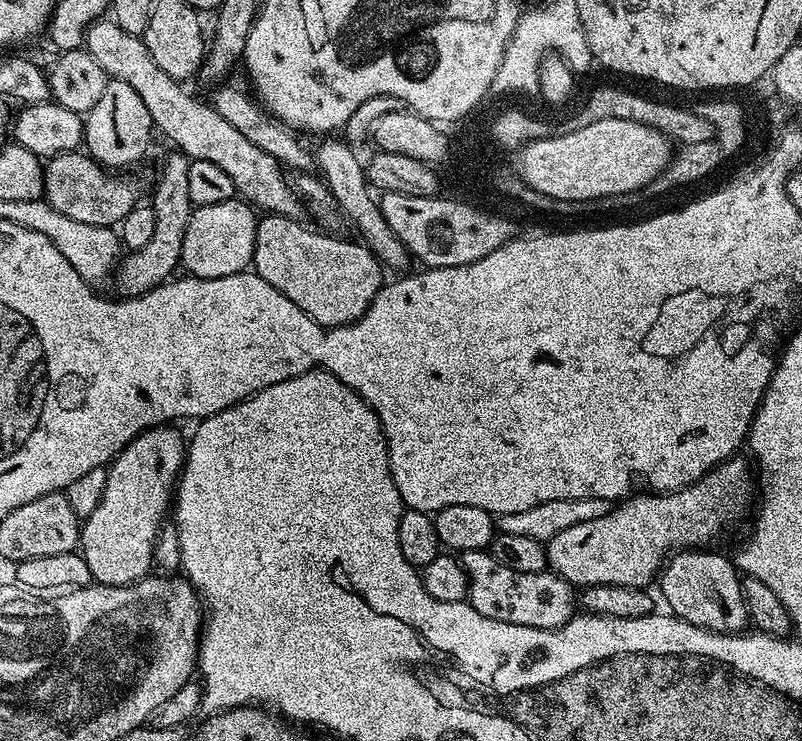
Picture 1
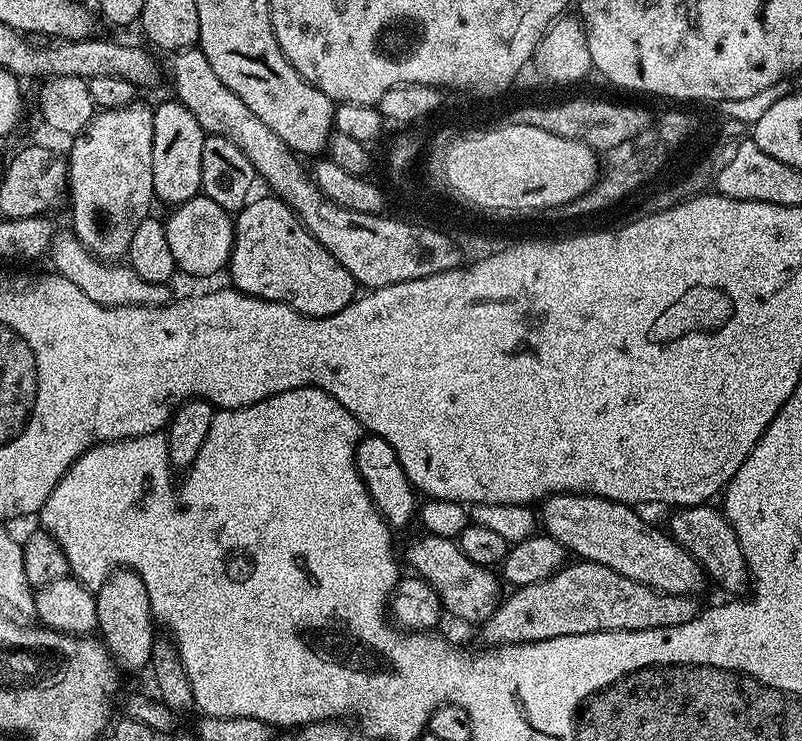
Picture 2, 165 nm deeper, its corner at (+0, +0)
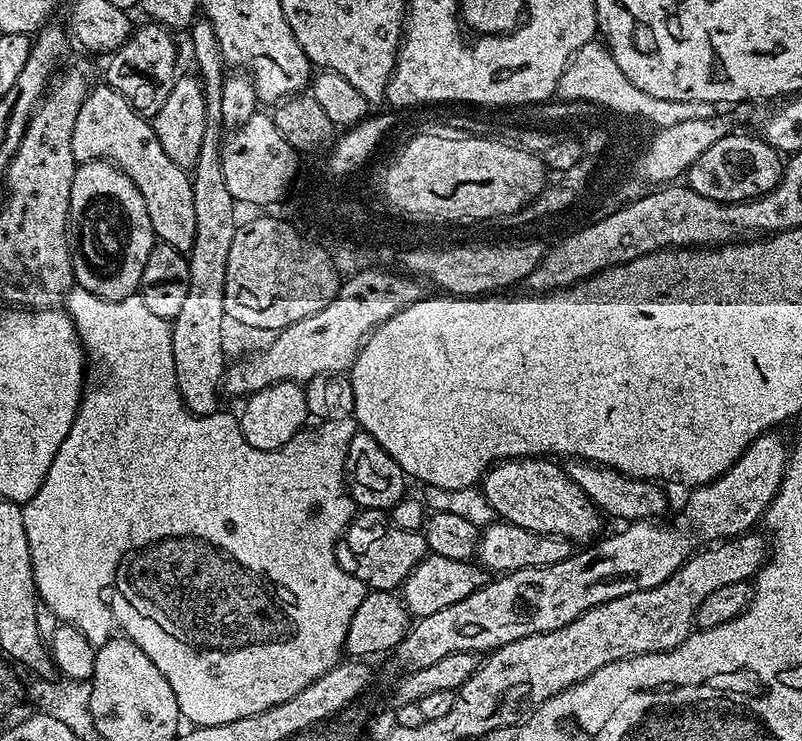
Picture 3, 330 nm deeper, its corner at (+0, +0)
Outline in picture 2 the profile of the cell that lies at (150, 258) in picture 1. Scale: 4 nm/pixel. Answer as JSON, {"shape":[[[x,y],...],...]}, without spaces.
{"shape":[[[169,98],[165,104],[155,105],[154,146],[152,147],[152,169],[154,170],[154,196],[167,206],[185,204],[201,195],[202,146],[206,133],[198,126],[198,118],[186,110],[186,106]]]}

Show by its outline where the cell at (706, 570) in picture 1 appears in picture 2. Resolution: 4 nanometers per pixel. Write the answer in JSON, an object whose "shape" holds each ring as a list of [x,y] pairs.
{"shape":[[[563,492],[550,496],[538,508],[538,520],[543,531],[554,537],[573,557],[590,562],[598,562],[602,566],[610,566],[610,570],[618,570],[618,574],[626,574],[626,578],[634,578],[634,582],[642,582],[659,592],[666,594],[700,594],[706,585],[704,568],[689,552],[668,535],[663,527],[655,528],[647,524],[639,516],[637,509],[630,504],[619,504],[606,498],[584,496],[580,492]]]}

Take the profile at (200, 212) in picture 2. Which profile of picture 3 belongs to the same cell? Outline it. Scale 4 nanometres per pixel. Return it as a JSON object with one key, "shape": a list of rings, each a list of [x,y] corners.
{"shape":[[[103,82],[97,84],[97,88],[95,85],[82,102],[82,110],[78,110],[78,118],[74,121],[74,138],[70,138],[72,156],[77,165],[89,164],[92,160],[107,160],[115,168],[121,168],[130,182],[138,186],[146,202],[146,214],[150,214],[155,239],[187,253],[194,242],[191,175],[170,162],[151,123],[139,116],[130,102],[118,94],[118,90]]]}

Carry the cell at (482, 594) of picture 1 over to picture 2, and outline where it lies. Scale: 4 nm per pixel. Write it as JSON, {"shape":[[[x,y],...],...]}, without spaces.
{"shape":[[[420,534],[420,537],[408,548],[408,564],[412,567],[409,569],[415,575],[430,582],[430,586],[434,586],[444,611],[449,617],[457,616],[458,619],[465,620],[468,624],[480,626],[491,618],[500,606],[501,577],[493,569],[478,566],[478,562],[470,562],[470,558],[462,554],[456,540]]]}

